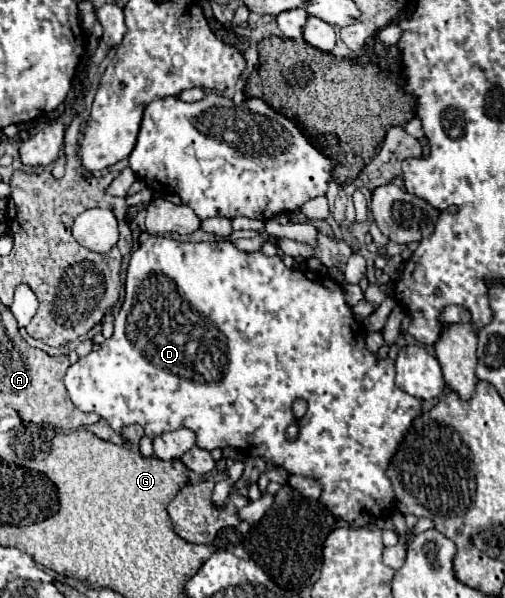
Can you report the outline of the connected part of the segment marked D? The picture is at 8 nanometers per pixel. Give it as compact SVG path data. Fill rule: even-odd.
M154 235L148 237L134 253L128 265L126 273L126 297L124 305L114 321L114 335L112 339L104 341L104 345L98 351L92 351L86 357L80 357L78 363L70 365L64 377L64 385L68 389L68 395L72 403L84 411L84 413L96 413L102 419L110 423L110 427L120 433L122 427L138 423L144 427L144 433L154 439L162 433L186 427L196 431L198 447L212 451L216 447L234 447L240 449L246 455L262 457L264 461L274 461L276 465L284 467L290 475L304 475L314 477L322 483L322 495L320 501L336 515L346 521L352 521L360 513L372 513L376 517L388 517L390 511L396 505L392 485L388 477L384 475L390 457L398 449L404 433L408 431L414 417L420 415L420 401L416 397L410 397L402 389L394 385L394 361L384 359L382 363L376 359L376 355L368 353L366 345L358 345L358 335L362 331L362 325L352 319L352 311L348 309L346 295L342 287L330 279L326 273L314 273L310 269L288 269L278 255L266 257L262 251L256 253L244 253L236 249L232 243L186 243L176 241L172 237ZM296 399L304 399L308 403L308 411L300 421L300 437L290 443L286 441L286 427L294 421L292 403Z

